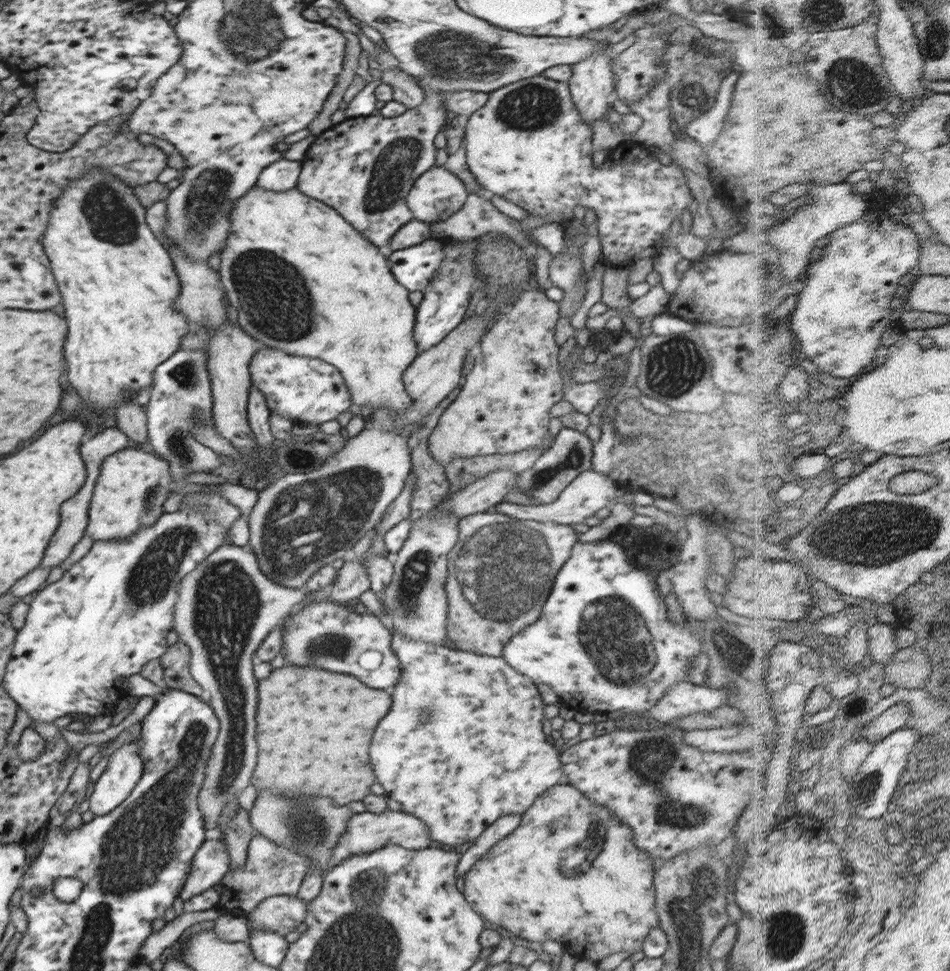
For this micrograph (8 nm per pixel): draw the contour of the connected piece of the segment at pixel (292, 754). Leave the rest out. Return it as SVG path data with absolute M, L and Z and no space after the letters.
M286 664L274 669L266 678L259 680L258 696L260 696L260 712L256 716L258 728L256 728L256 740L258 740L258 748L260 748L260 760L258 760L258 770L256 770L256 788L258 790L272 790L276 794L284 794L284 796L308 796L308 794L320 794L320 796L330 796L332 800L336 800L336 804L350 804L350 802L358 802L363 800L370 794L370 786L376 782L374 770L368 762L368 748L370 748L370 740L372 734L378 726L378 722L388 714L392 698L388 692L384 690L374 690L368 688L366 684L362 684L360 680L356 680L354 676L348 674L336 674L336 672L328 672L328 670L318 670L318 668L306 668L306 666L292 666Z

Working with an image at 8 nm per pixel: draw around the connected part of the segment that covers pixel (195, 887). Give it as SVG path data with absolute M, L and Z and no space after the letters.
M205 841L192 859L191 871L178 899L182 902L188 901L212 887L217 887L226 877L229 864L230 858L225 842Z

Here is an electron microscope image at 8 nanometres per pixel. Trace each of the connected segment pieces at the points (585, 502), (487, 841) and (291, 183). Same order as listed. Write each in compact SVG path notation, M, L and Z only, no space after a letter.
M589 469L580 473L580 475L560 493L560 496L554 502L541 505L519 505L502 500L497 505L493 506L491 511L502 513L514 519L550 521L558 524L572 525L584 523L586 518L594 515L600 508L611 507L614 502L621 500L621 497L626 491L626 488L618 486L609 477L593 469Z
M507 815L500 817L486 828L476 839L476 843L460 856L460 863L456 867L456 878L472 869L476 862L480 861L480 858L484 857L494 845L498 845L506 836L514 833L520 822L522 822L522 815Z
M277 160L263 168L257 184L262 188L273 191L285 191L297 187L297 180L301 173L301 161Z

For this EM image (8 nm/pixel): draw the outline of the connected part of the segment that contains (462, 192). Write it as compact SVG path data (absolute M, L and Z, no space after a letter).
M434 166L414 181L405 202L414 219L430 224L456 214L468 195L462 180L452 171Z

